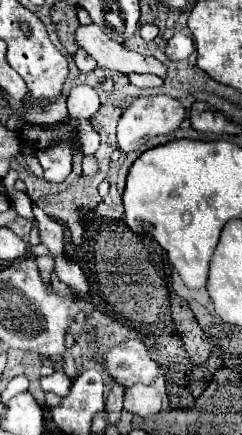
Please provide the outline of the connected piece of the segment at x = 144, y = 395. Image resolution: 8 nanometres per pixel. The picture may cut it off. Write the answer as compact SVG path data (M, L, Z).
M136 384L126 388L124 394L124 410L136 416L154 416L160 412L160 394L152 386Z

